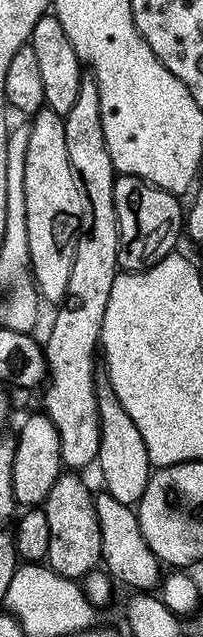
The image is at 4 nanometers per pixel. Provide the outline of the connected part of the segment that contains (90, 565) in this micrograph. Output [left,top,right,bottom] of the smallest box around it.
[44,471,102,579]

